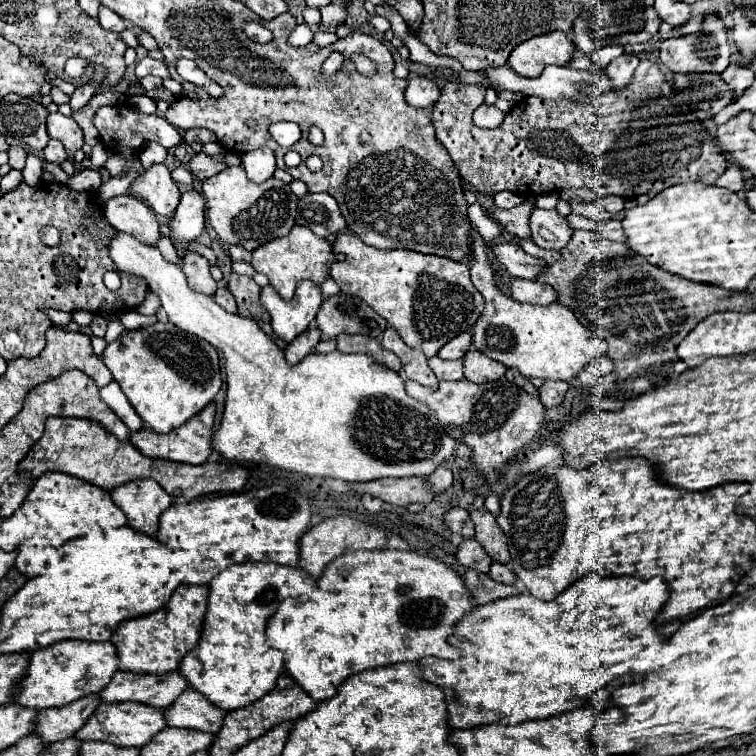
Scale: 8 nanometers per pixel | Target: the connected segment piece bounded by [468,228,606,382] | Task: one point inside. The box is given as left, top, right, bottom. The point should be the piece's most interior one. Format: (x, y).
(547, 342)

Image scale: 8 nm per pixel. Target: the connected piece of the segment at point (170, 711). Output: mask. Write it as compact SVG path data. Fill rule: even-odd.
M186 688L180 698L166 708L166 722L176 728L192 728L216 734L222 728L226 710L212 706L200 692Z

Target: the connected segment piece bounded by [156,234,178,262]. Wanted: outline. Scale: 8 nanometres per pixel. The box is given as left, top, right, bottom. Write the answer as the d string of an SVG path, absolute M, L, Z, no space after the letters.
M160 236L158 238L158 244L156 244L158 248L160 248L160 252L162 252L162 256L166 258L166 260L170 260L170 262L178 262L178 256L176 256L176 252L174 252L174 246L172 246L172 242L170 242L170 238L168 236Z

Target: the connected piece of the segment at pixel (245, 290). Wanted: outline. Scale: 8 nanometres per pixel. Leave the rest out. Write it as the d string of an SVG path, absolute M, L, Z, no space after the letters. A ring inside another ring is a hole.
M230 274L230 278L228 278L228 290L236 298L238 314L240 316L252 318L252 320L264 320L264 322L270 320L270 316L258 304L258 296L260 296L262 288L250 276Z

